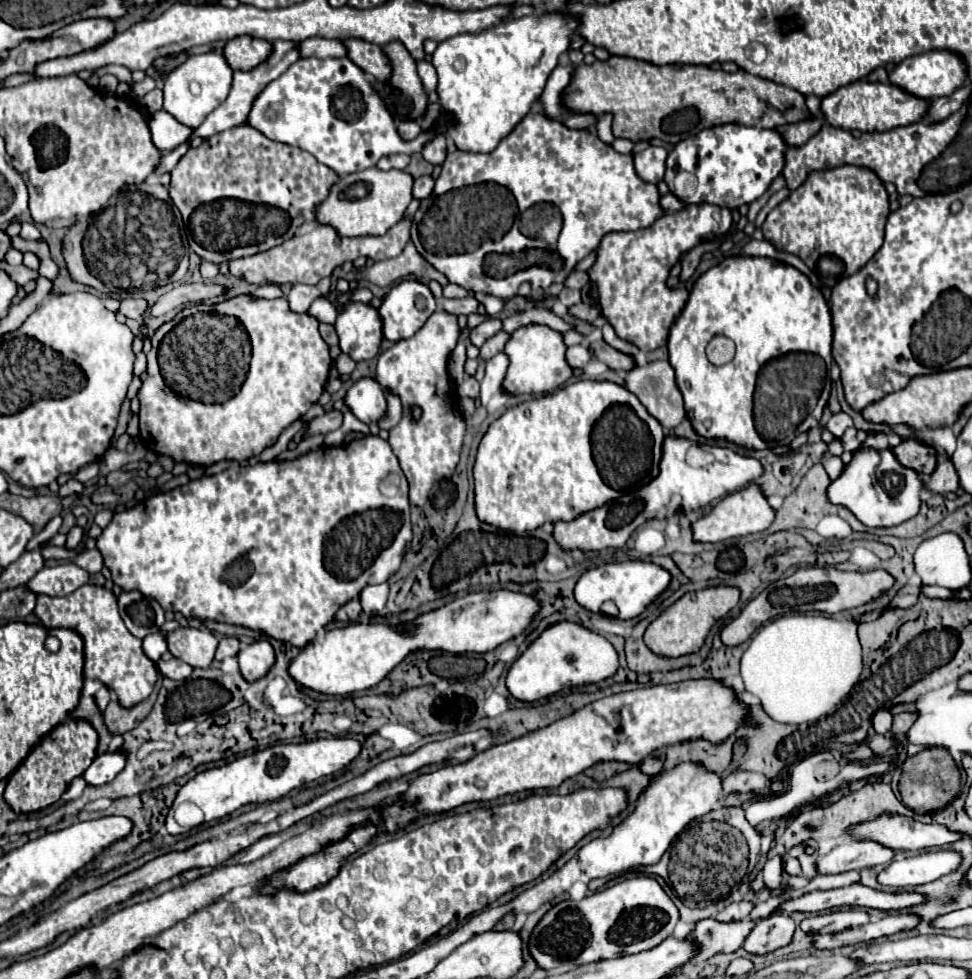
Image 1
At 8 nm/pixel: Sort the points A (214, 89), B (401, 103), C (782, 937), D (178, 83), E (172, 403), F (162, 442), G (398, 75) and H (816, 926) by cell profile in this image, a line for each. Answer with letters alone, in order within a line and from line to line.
A D
B G
C
E F
H

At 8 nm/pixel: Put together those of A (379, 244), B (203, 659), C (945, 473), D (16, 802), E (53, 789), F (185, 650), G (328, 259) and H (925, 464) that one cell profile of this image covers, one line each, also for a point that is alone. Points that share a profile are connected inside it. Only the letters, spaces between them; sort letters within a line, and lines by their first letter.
A G
B F
C
D E
H

